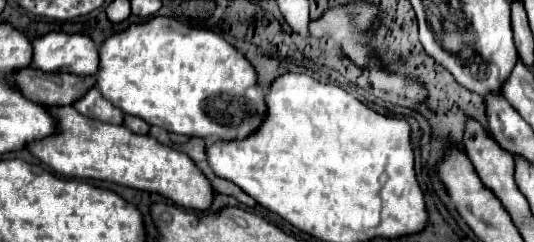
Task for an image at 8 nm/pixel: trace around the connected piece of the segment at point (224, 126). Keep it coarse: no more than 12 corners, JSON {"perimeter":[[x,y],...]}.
{"perimeter":[[210,29],[106,39],[96,87],[186,137],[250,137],[258,73]]}

